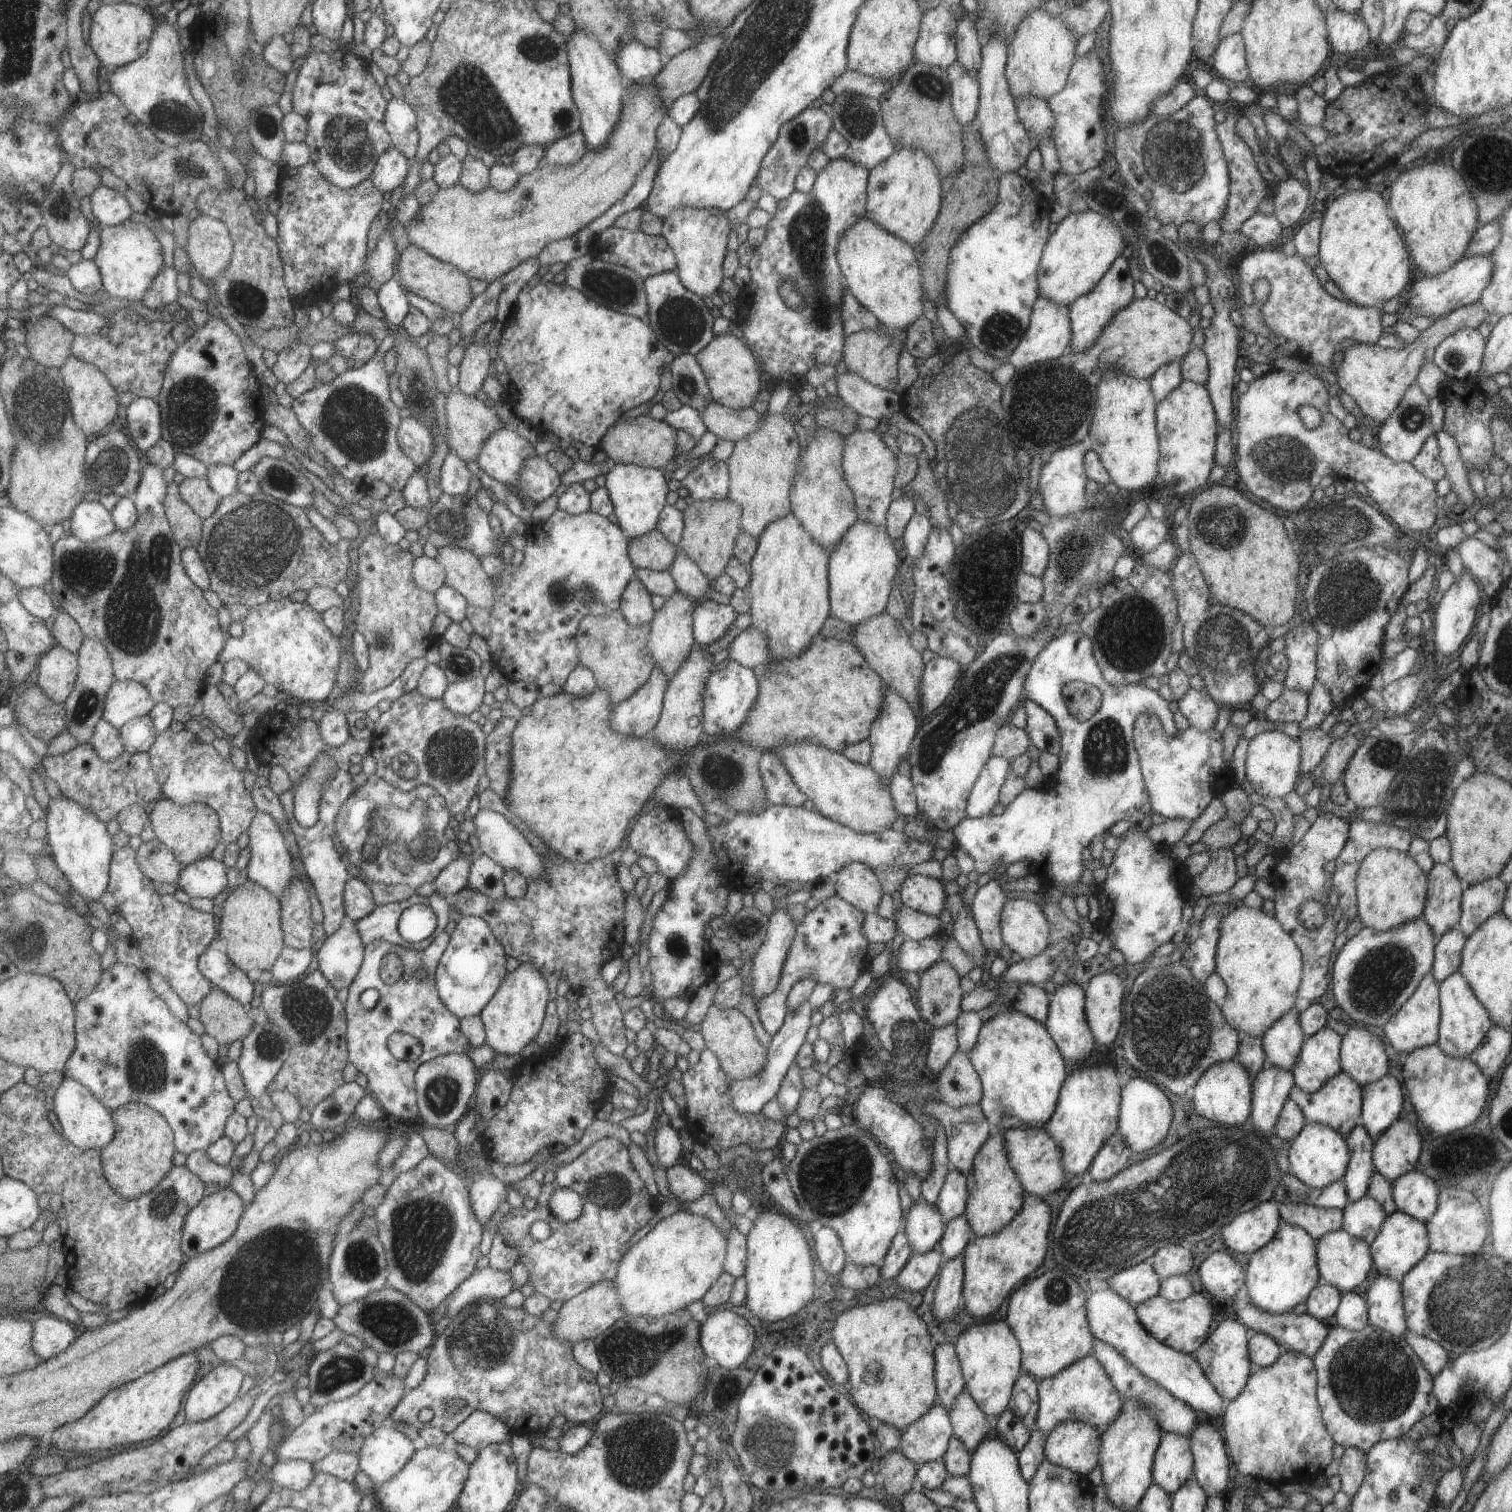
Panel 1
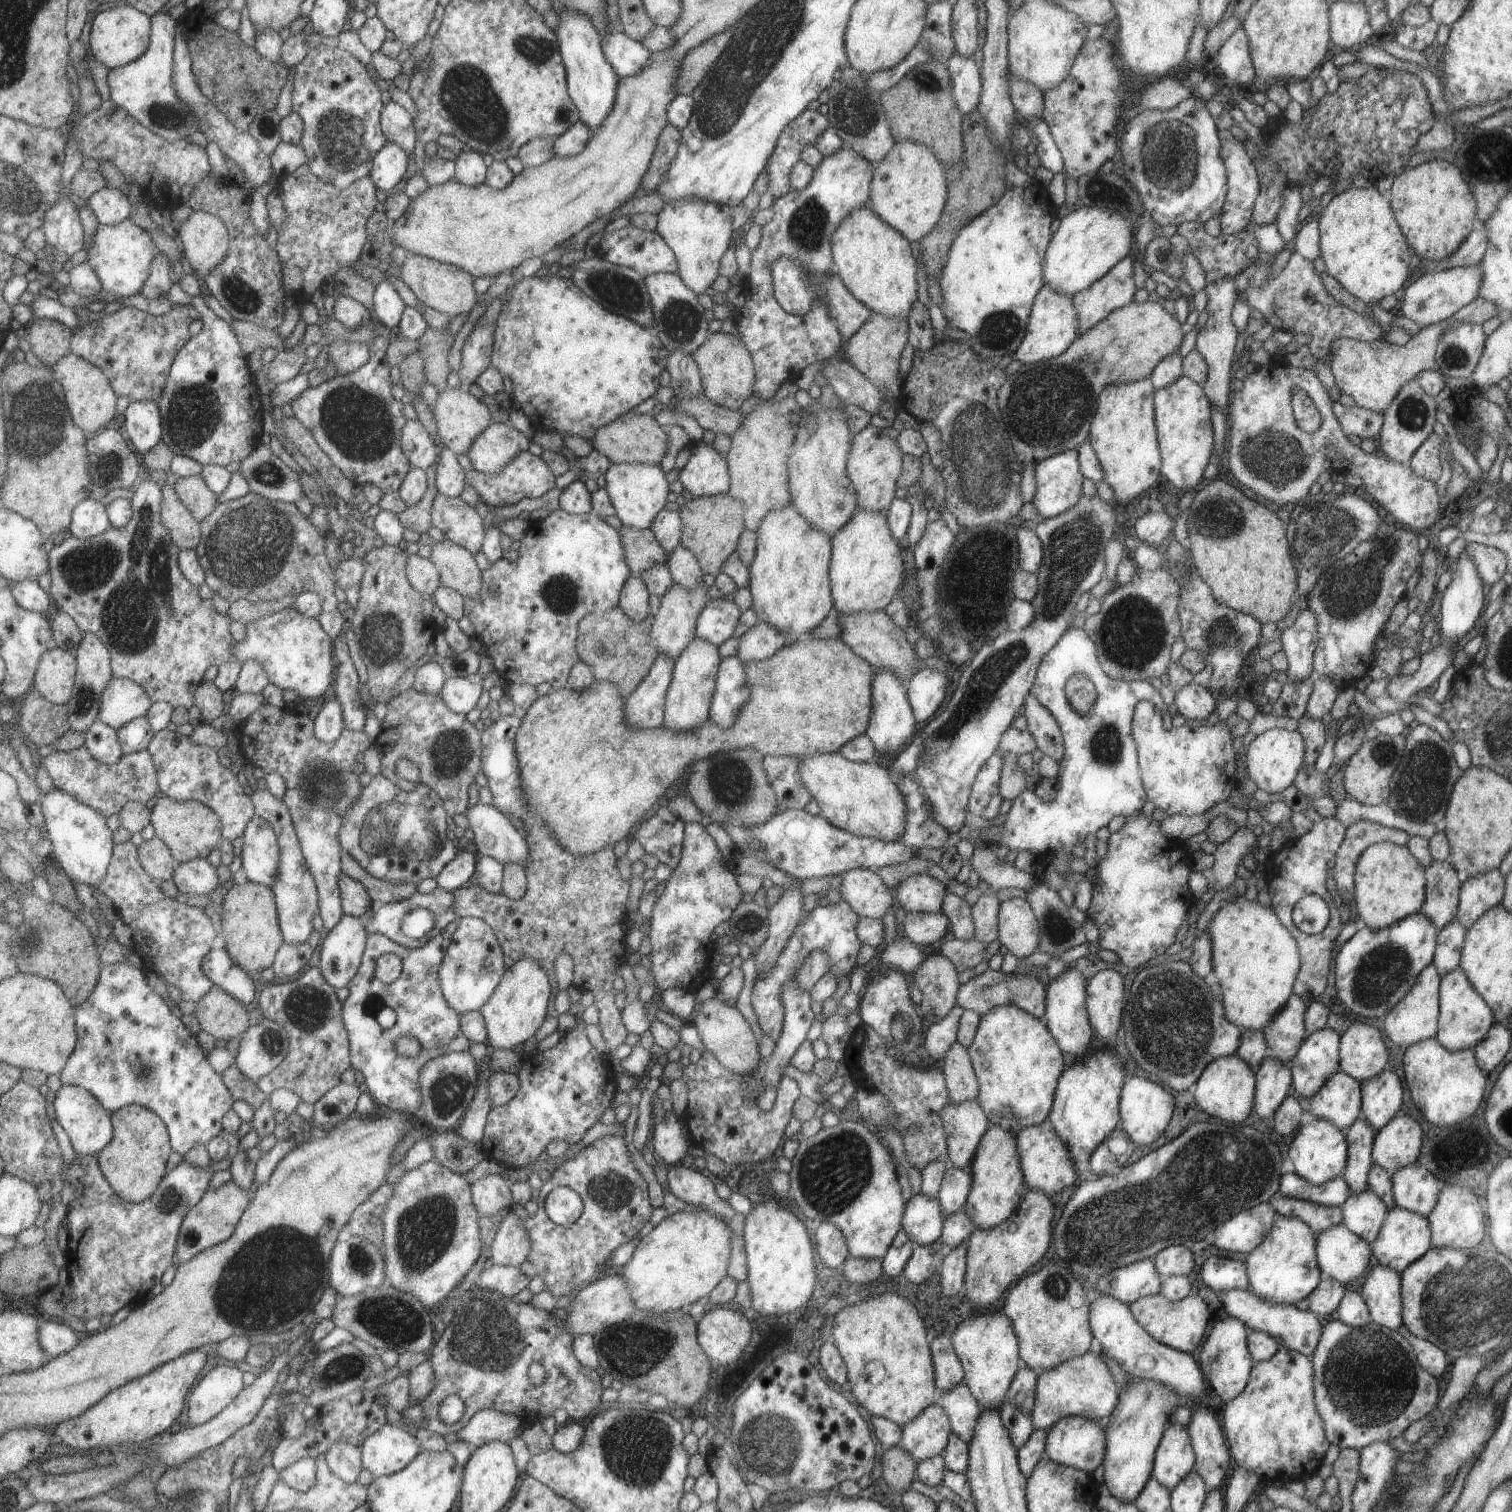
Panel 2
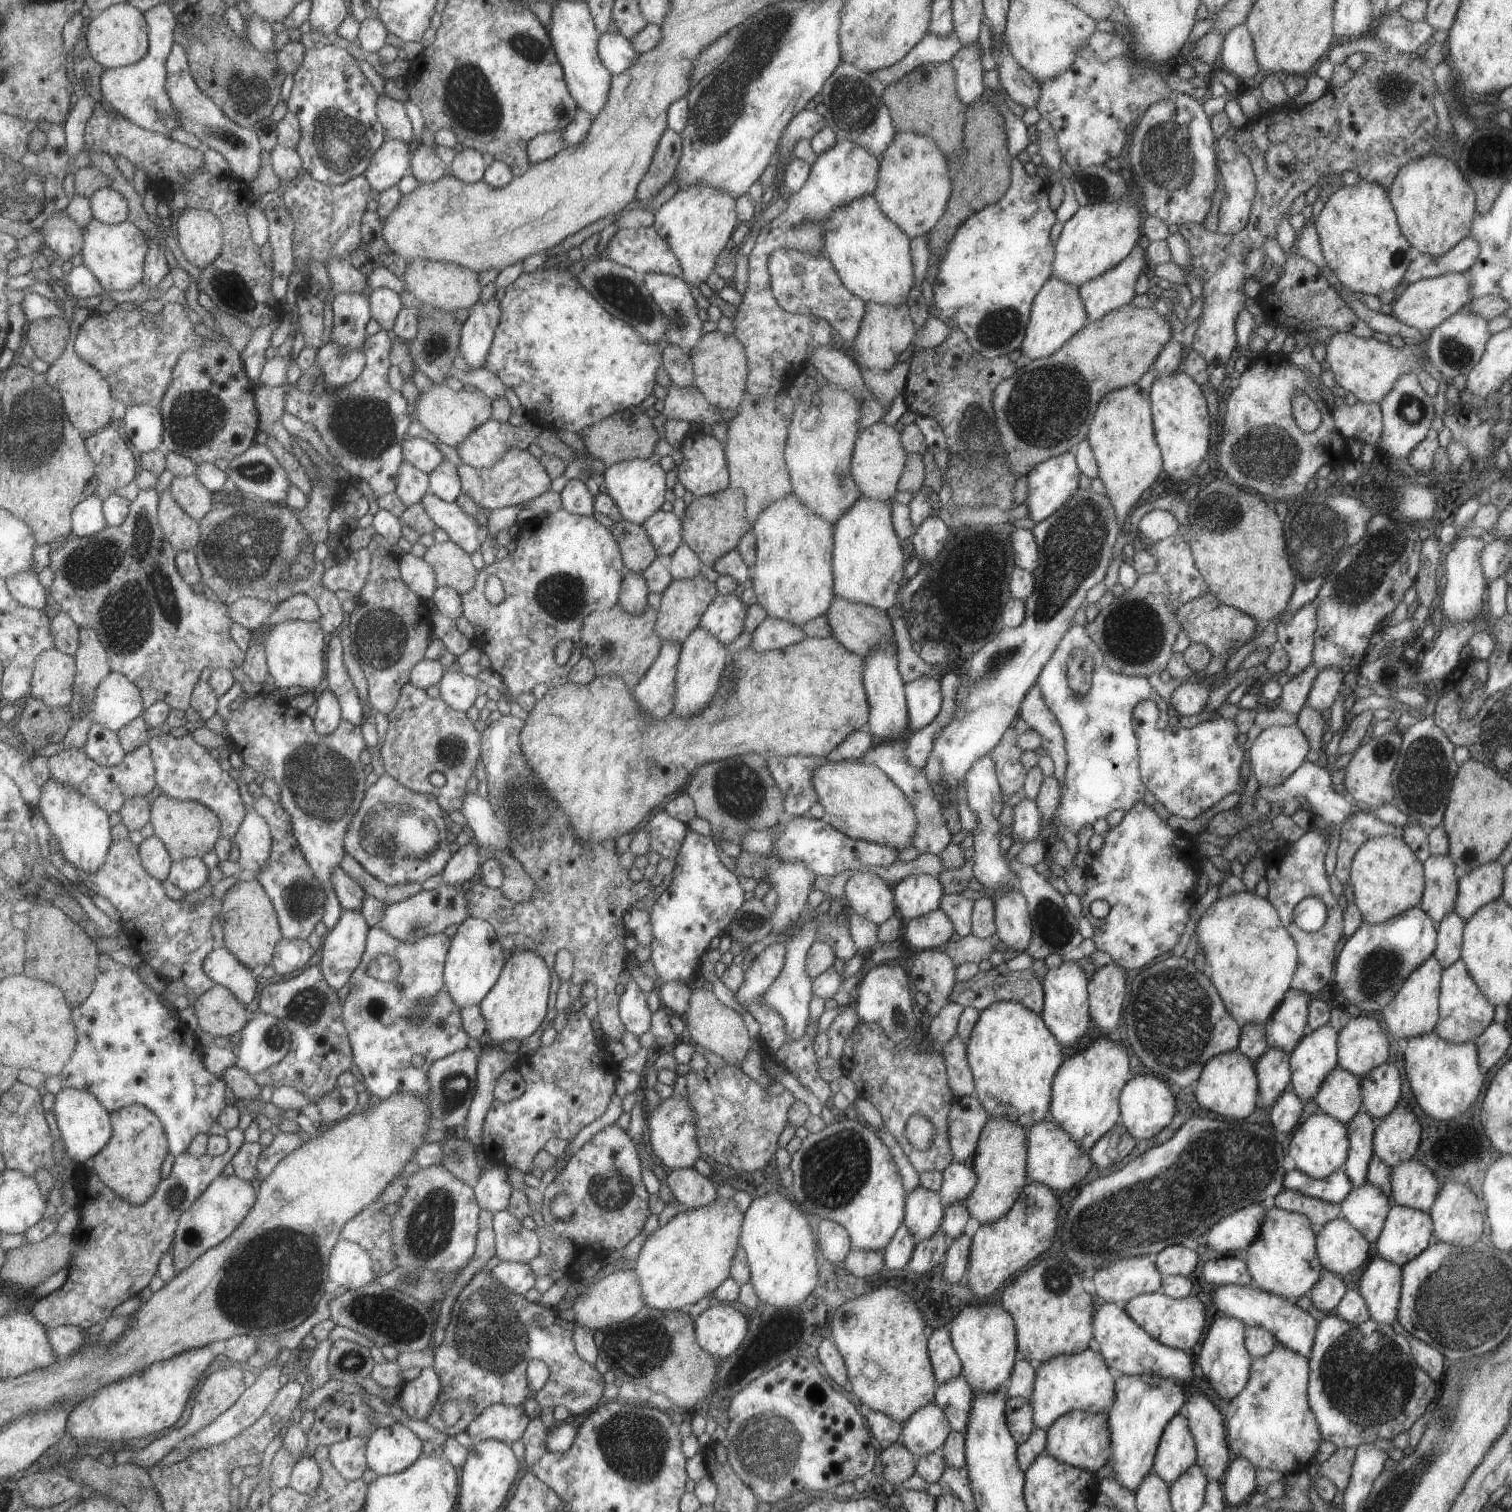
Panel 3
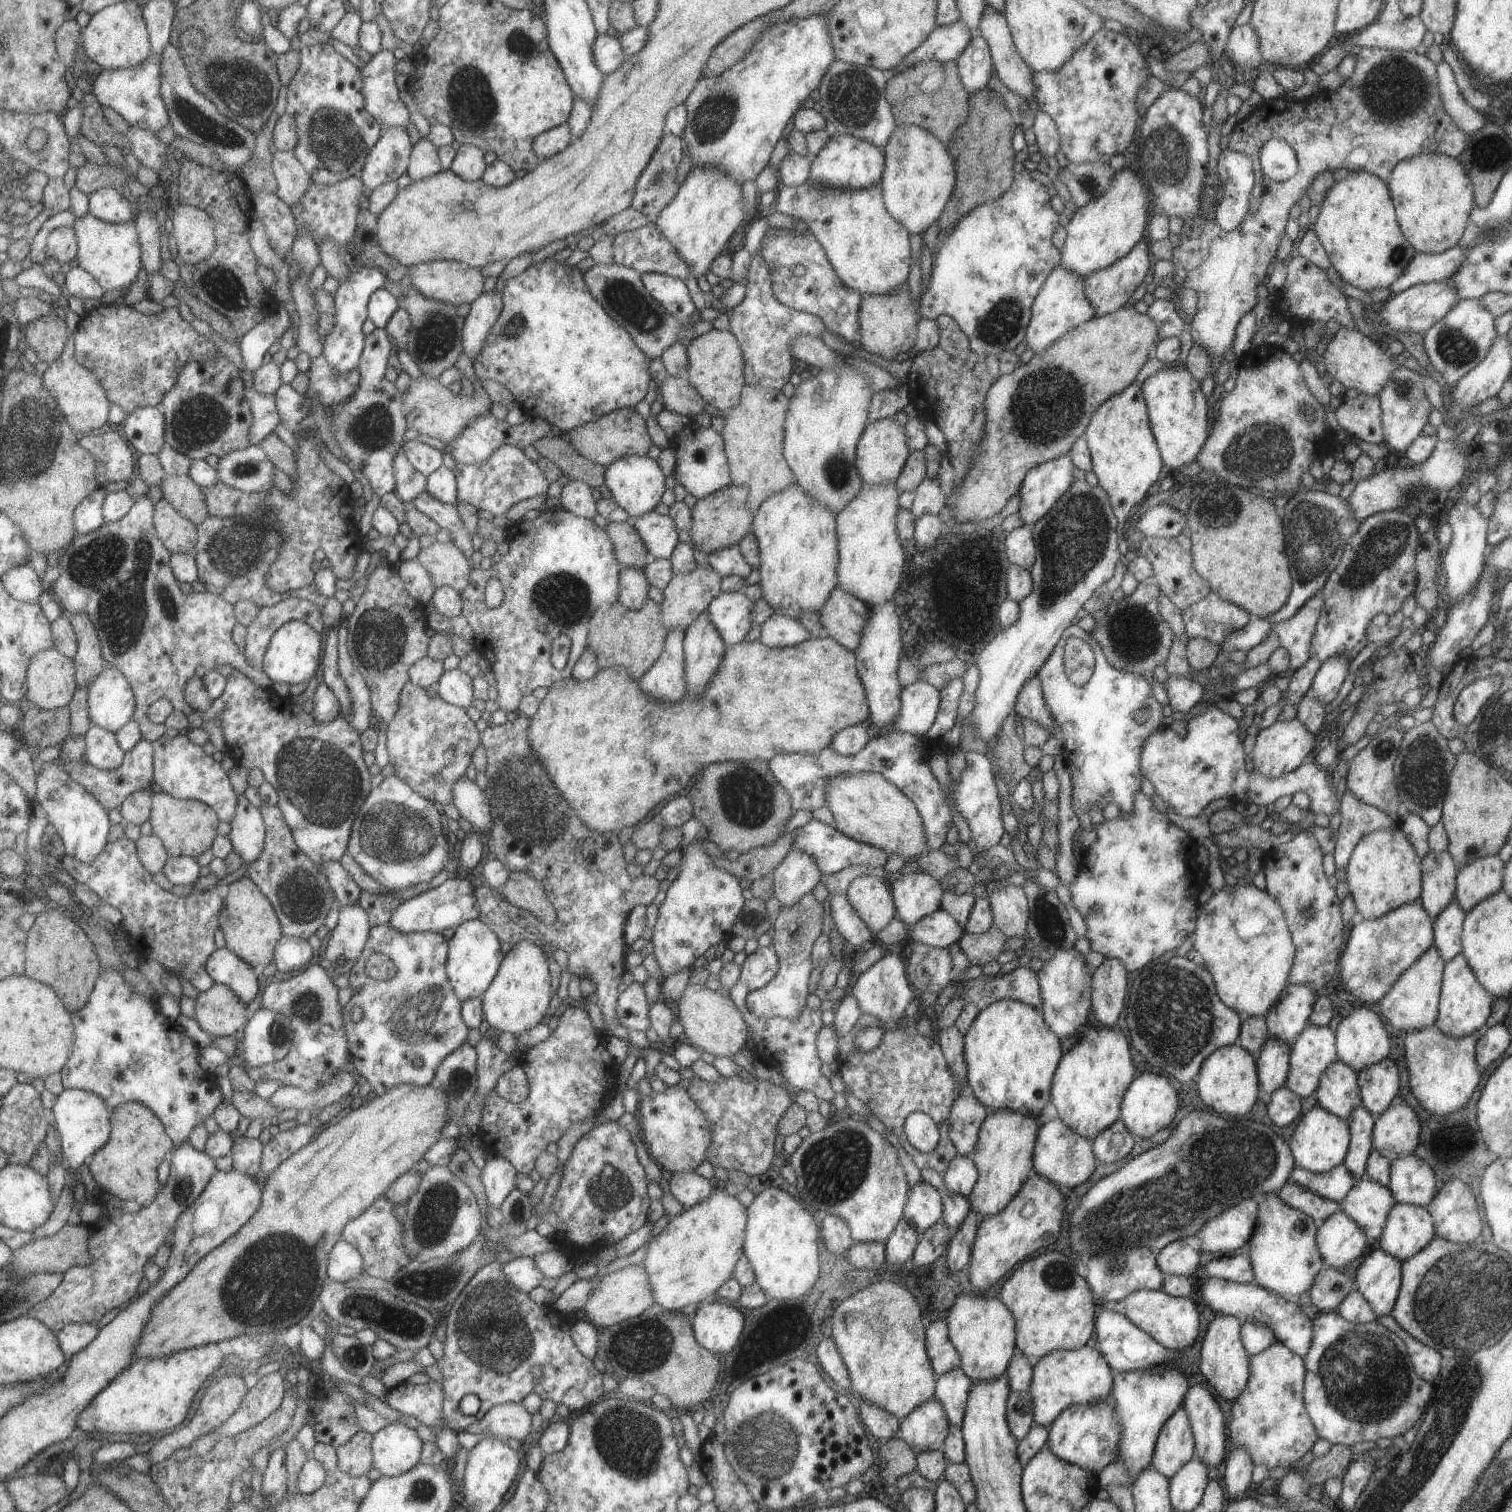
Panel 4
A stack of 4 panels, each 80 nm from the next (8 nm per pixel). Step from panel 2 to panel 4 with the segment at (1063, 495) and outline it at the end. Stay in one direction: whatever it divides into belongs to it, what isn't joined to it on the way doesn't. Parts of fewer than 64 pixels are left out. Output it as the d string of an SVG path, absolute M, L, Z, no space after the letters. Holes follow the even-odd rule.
M1067 454L1042 462L1028 470L1018 488L1020 500L1017 513L1025 526L1031 526L1034 522L1037 522L1037 519L1041 518L1041 515L1044 515L1049 507L1053 506L1057 498L1069 488L1069 485L1075 480L1071 475L1073 466L1074 464Z

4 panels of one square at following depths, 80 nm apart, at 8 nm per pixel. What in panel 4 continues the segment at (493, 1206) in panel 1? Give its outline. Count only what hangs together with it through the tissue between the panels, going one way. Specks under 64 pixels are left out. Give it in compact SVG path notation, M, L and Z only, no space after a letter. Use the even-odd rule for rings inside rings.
M488 1155L480 1171L486 1202L498 1207L505 1196L513 1190L514 1176L517 1172L506 1158L499 1155Z

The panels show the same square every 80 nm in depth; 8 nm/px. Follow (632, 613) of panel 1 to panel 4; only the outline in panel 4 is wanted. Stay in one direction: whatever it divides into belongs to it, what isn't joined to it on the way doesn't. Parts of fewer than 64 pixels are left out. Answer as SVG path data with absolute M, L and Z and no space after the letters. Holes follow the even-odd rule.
M622 567L618 574L618 601L629 610L639 610L647 600L649 587L642 569Z

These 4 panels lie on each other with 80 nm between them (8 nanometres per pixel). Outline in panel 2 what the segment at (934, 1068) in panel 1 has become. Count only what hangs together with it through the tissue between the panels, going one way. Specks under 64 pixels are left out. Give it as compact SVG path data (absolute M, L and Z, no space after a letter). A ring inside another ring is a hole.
M953 1005L941 1020L932 1022L925 1033L924 1047L935 1064L940 1064L945 1051L956 1041L958 1020L964 1010Z

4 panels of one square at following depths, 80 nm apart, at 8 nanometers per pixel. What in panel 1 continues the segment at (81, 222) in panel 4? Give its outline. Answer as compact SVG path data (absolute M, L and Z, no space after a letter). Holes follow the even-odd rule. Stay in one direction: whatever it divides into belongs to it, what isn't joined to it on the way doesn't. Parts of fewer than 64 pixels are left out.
M133 219L125 221L117 226L104 227L100 233L101 246L98 255L94 258L97 266L100 266L102 277L104 278L104 291L110 296L135 301L142 300L148 288L152 285L155 276L164 268L163 246L155 237L153 228L144 223L135 222Z

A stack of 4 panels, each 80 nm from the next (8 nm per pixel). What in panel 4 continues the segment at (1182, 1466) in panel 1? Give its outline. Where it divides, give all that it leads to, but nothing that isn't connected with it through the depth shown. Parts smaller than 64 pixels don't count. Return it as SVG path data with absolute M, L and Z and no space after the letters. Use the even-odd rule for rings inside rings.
M1181 1406L1166 1418L1158 1432L1150 1465L1167 1480L1194 1457L1194 1438L1185 1409Z

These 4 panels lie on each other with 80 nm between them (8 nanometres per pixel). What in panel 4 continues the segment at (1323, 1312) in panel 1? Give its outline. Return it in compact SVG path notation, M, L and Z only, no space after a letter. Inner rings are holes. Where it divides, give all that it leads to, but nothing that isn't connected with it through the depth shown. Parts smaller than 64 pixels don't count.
M1321 1269L1308 1288L1311 1302L1322 1311L1335 1311L1339 1303L1353 1291L1355 1282L1339 1269Z

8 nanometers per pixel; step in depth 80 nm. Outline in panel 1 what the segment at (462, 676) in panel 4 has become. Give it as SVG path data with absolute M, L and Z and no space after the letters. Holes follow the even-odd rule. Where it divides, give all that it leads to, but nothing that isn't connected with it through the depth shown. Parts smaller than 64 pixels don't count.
M475 675L471 680L462 680L448 683L441 700L450 711L455 714L468 715L478 709L481 704L485 688L483 676Z

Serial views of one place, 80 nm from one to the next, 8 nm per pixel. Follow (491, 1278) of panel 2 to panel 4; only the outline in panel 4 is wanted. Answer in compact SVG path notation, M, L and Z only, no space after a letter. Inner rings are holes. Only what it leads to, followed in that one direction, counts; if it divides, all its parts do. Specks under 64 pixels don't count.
M517 1257L506 1261L502 1264L502 1271L507 1280L522 1293L528 1293L535 1288L543 1278L532 1257Z

